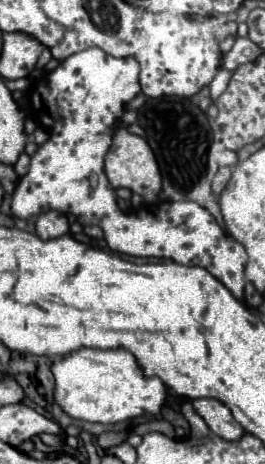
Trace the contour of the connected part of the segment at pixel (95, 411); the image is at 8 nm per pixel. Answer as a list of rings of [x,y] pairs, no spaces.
[[[80,349],[52,363],[56,379],[54,401],[74,419],[92,423],[120,423],[162,411],[168,389],[160,377],[144,377],[136,357],[126,349]]]

